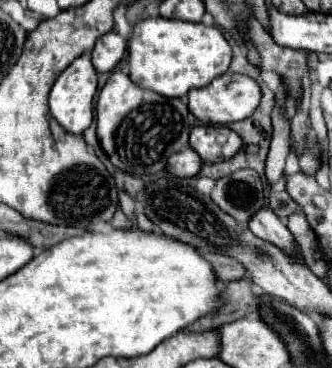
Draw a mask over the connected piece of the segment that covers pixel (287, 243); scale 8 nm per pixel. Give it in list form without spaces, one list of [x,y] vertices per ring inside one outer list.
[[[262,207],[258,213],[254,213],[254,217],[250,217],[248,221],[248,229],[264,239],[270,241],[274,245],[278,245],[284,251],[292,251],[294,249],[294,237],[288,231],[288,227],[274,215],[274,211],[270,211],[268,207]]]

